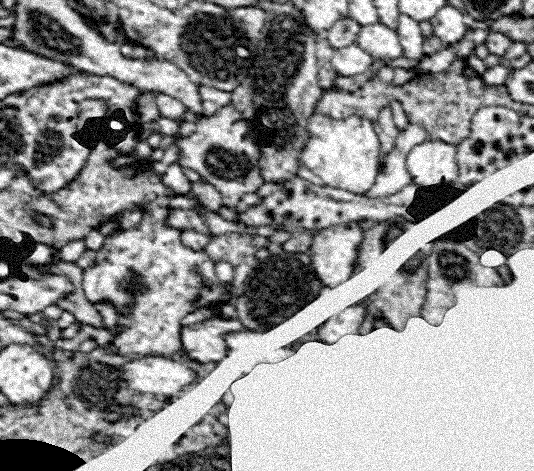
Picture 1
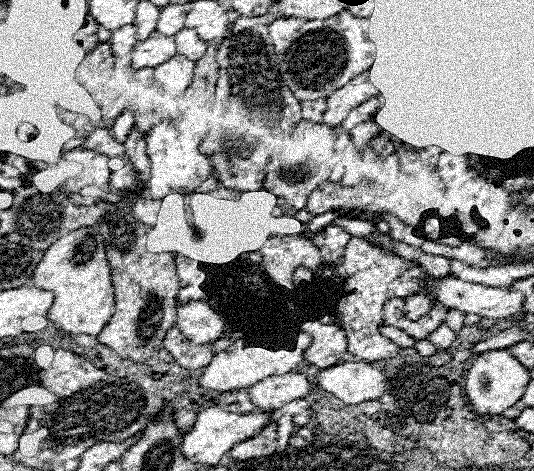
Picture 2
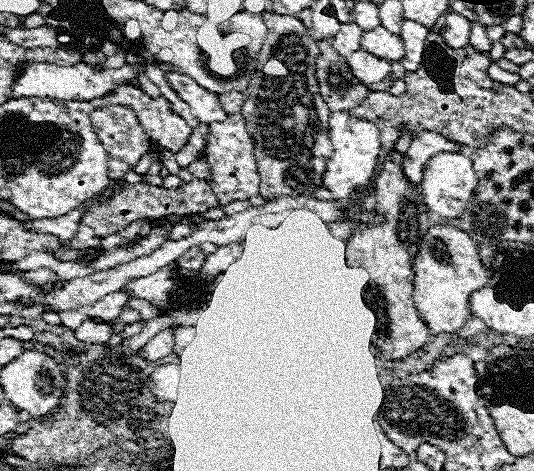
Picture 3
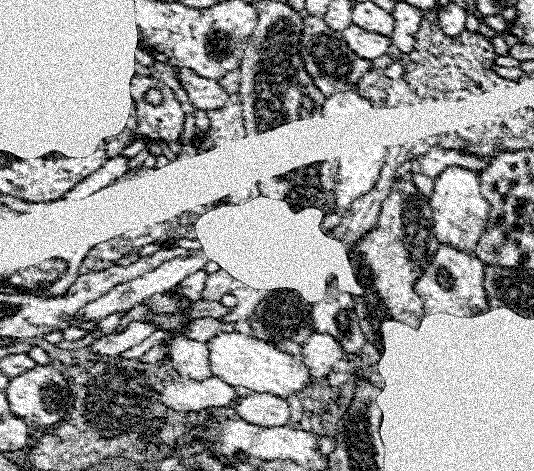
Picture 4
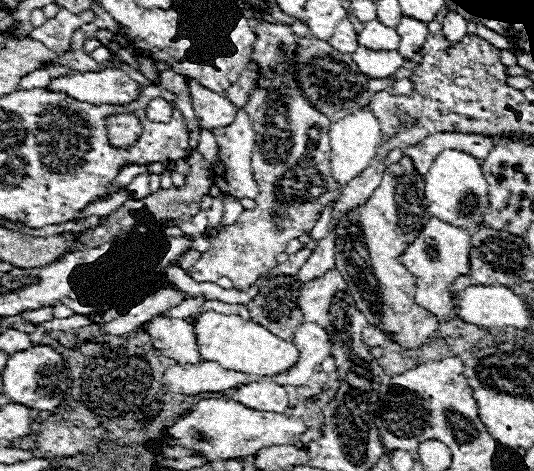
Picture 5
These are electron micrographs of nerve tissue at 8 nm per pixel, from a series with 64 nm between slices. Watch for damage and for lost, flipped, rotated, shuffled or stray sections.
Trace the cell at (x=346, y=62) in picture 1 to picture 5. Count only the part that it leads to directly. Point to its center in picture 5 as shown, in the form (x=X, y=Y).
(x=377, y=65)

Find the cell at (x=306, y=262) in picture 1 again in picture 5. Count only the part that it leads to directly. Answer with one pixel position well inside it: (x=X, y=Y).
(x=277, y=307)

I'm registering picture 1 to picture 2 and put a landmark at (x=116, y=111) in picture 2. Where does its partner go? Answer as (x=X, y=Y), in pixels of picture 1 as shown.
(x=404, y=105)

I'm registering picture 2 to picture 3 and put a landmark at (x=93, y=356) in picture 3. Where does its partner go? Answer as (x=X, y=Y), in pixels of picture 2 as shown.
(x=434, y=354)

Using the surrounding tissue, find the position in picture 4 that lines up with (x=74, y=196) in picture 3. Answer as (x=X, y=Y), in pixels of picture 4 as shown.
(x=68, y=178)

